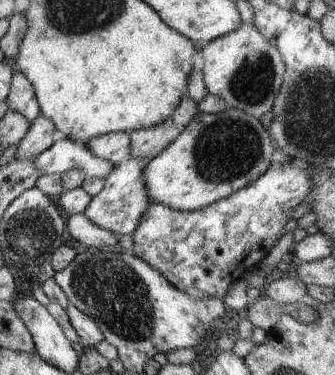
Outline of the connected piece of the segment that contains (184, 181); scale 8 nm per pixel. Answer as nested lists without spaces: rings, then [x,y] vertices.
[[[231,107],[215,114],[198,110],[185,130],[147,163],[143,182],[150,201],[173,210],[193,212],[253,184],[271,164],[288,159],[288,154],[279,152],[260,119]]]

